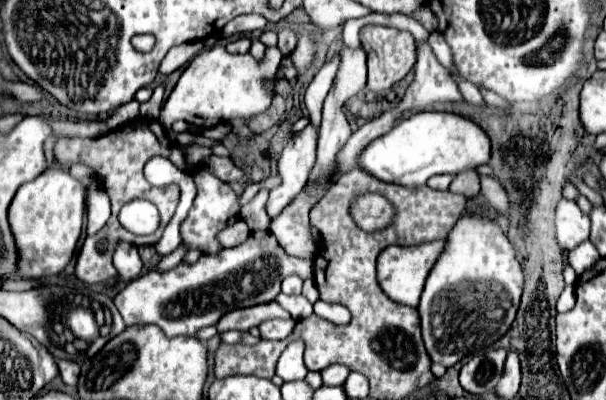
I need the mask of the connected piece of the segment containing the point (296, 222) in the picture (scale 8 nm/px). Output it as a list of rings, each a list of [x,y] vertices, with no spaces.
[[[306,189],[284,209],[284,213],[276,219],[272,219],[270,231],[276,235],[282,249],[292,257],[314,257],[316,245],[310,239],[310,223],[308,223],[308,211],[314,205],[314,197],[306,193]]]

